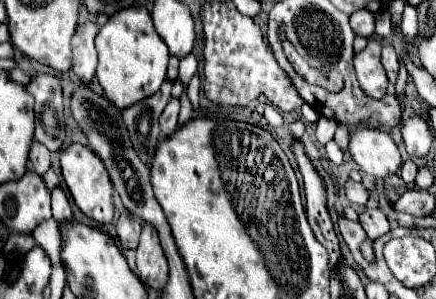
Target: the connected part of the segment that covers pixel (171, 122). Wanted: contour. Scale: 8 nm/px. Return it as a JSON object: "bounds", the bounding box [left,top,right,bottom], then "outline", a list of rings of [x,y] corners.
{"bounds":[160,99,180,137],"outline":[[[170,99],[166,109],[160,115],[160,127],[162,127],[162,137],[168,137],[170,131],[178,127],[178,111],[180,111],[180,99]]]}

